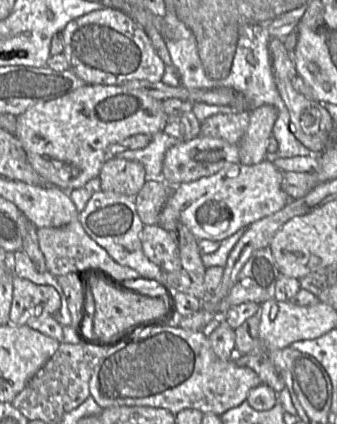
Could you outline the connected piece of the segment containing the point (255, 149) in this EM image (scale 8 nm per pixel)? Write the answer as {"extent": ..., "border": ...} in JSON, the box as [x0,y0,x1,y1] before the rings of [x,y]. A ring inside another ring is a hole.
{"extent":[239,105,278,165],"border":[[[263,105],[249,116],[249,125],[239,142],[239,163],[255,165],[267,157],[267,142],[278,116],[278,110],[272,105]]]}

